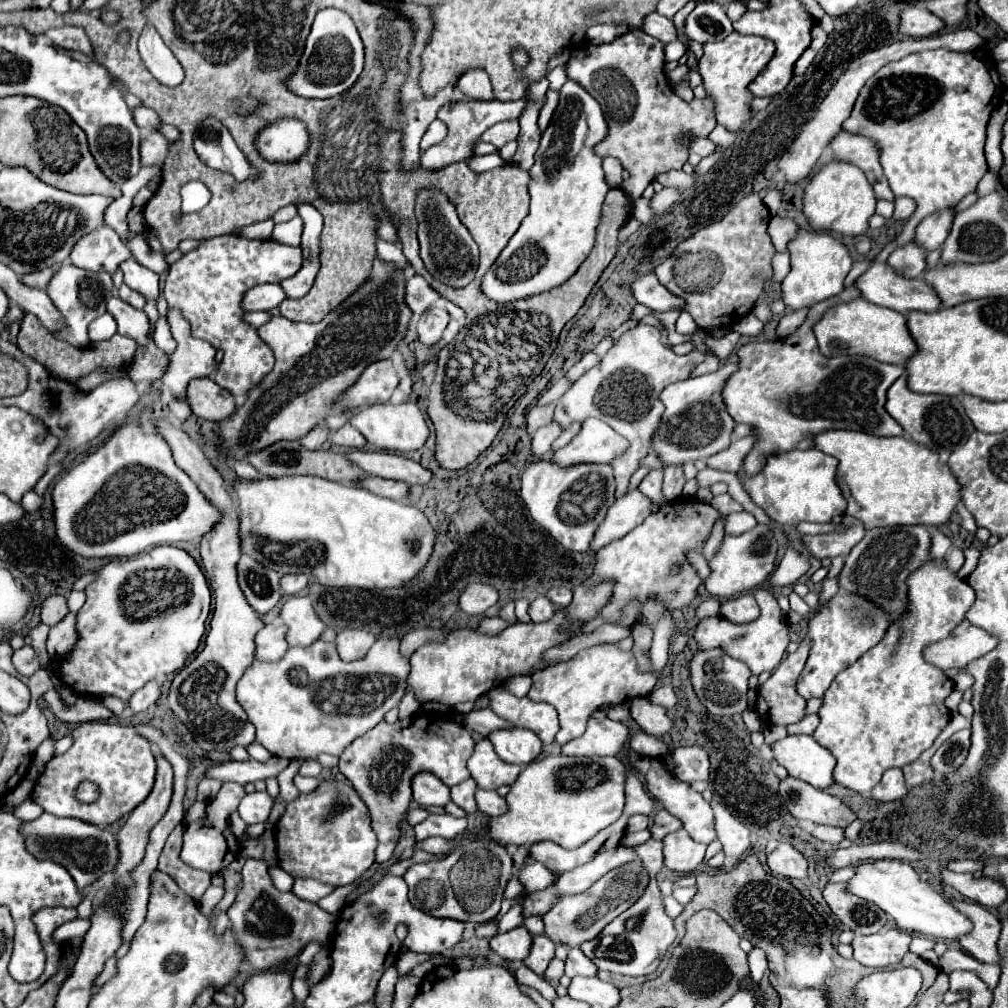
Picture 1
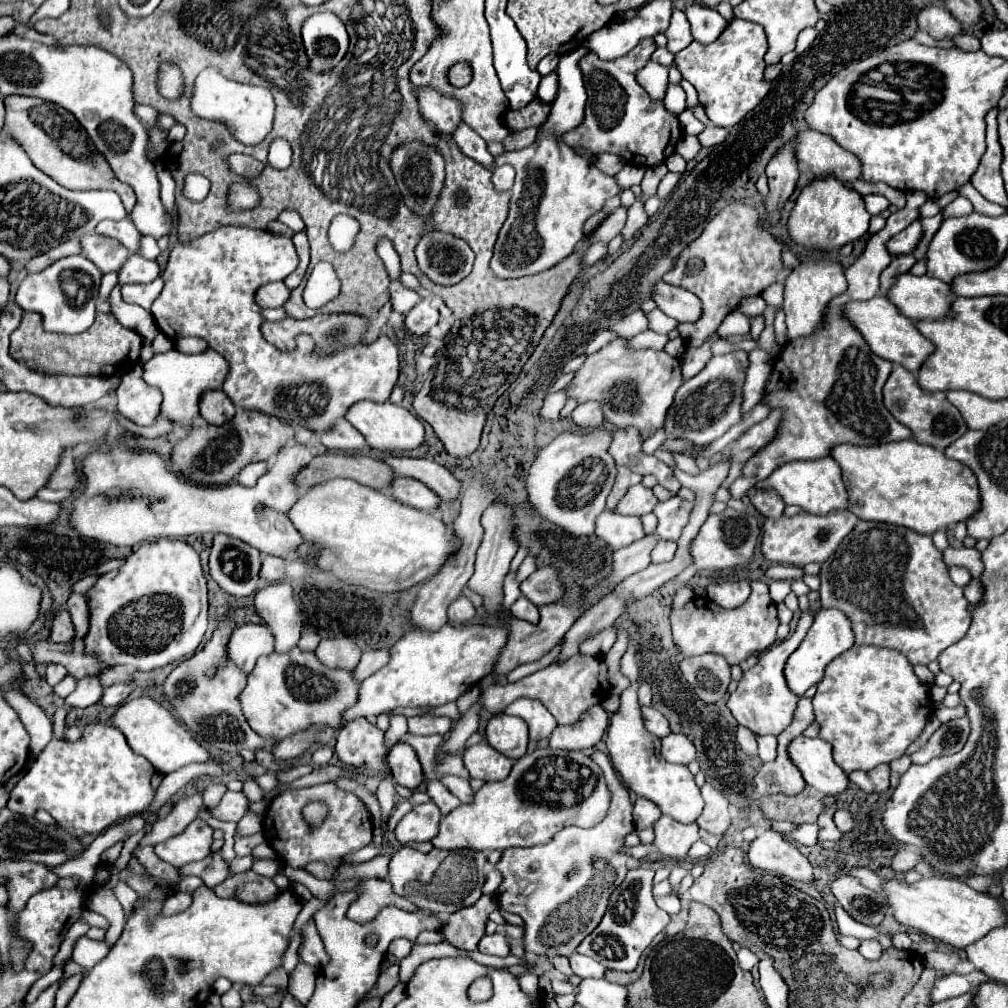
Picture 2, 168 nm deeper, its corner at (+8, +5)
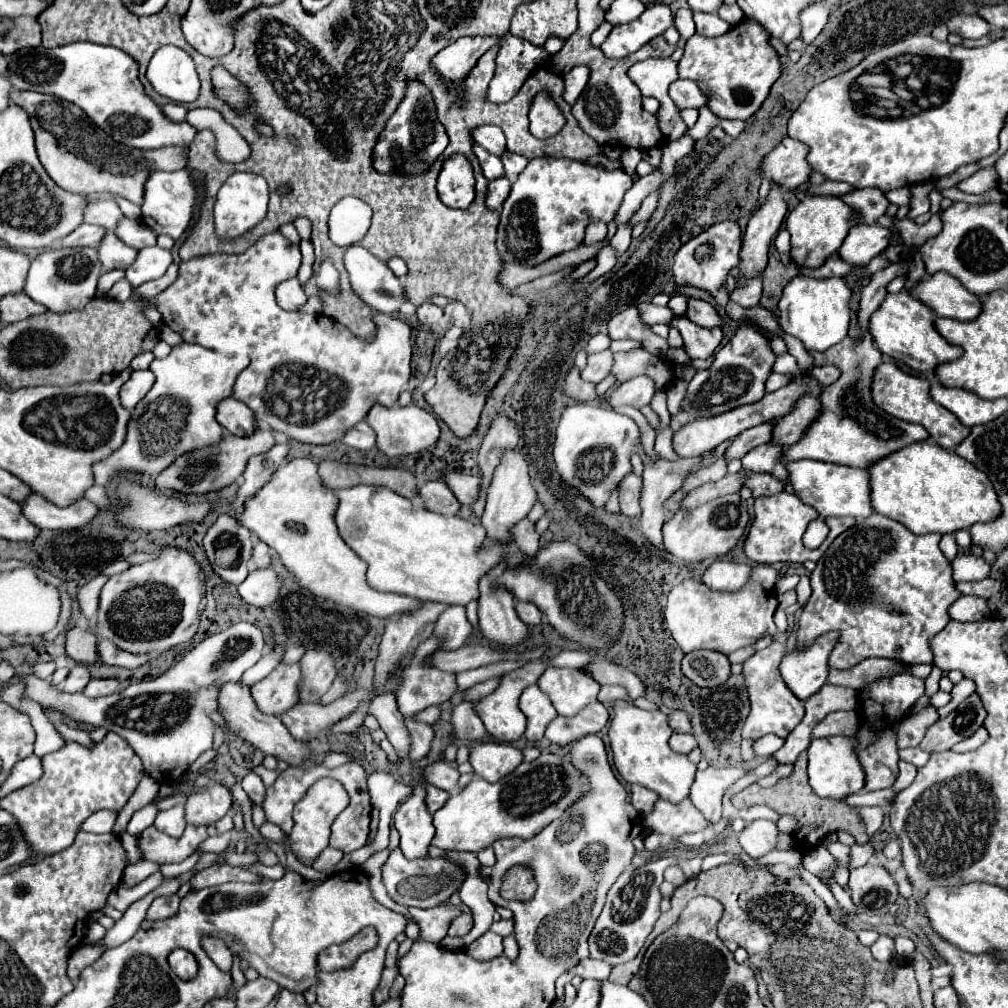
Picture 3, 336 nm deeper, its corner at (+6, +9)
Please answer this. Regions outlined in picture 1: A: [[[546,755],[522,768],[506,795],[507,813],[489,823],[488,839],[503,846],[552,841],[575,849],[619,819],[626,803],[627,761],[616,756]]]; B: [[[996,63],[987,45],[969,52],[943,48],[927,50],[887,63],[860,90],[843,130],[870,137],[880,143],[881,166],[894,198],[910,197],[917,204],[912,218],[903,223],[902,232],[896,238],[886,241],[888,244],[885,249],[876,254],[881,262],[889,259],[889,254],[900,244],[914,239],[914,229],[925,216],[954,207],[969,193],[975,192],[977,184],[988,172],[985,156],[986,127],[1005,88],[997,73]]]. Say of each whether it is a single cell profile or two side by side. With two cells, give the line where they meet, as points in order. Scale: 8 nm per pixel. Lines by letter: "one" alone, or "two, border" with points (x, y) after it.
A: one
B: one

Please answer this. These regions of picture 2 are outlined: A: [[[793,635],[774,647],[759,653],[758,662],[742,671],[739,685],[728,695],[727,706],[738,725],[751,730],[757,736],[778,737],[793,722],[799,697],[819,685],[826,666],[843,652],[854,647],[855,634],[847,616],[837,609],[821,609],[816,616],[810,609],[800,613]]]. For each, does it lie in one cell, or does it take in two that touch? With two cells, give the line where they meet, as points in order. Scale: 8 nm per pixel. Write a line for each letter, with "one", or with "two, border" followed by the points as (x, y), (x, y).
A: two, border (814, 616), (801, 641), (786, 658), (782, 670), (786, 685), (798, 697)

